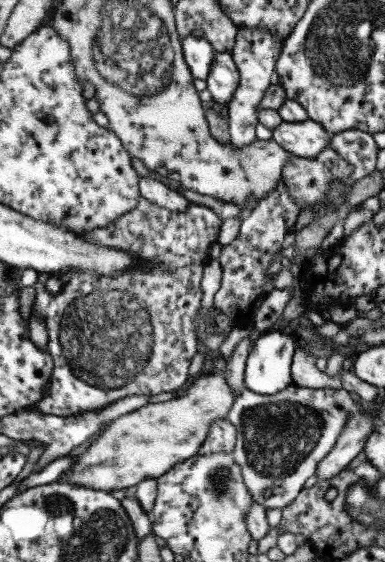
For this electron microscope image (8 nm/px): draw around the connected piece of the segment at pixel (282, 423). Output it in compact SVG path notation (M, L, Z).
M289 384L285 389L272 395L262 395L245 389L237 398L228 414L228 419L237 431L234 447L235 463L241 465L243 480L253 495L257 505L280 508L296 500L303 486L317 471L319 463L333 449L351 412L356 410L356 402L343 388L303 388Z

